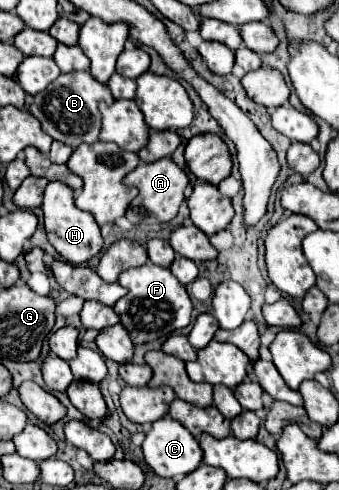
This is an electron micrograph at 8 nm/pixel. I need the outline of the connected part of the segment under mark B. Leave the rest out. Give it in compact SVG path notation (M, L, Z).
M71 71L61 73L47 89L33 97L31 113L41 121L43 131L51 135L55 141L63 141L71 147L79 147L81 143L95 143L101 131L101 101L115 101L107 85L95 81L89 71Z

